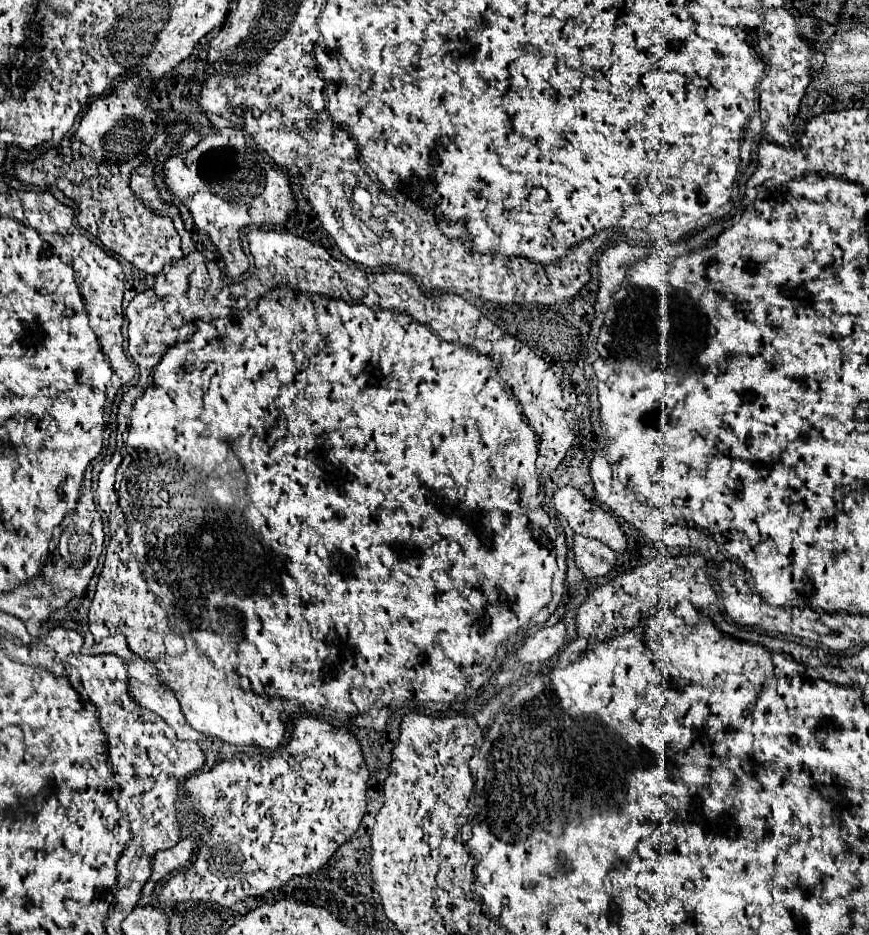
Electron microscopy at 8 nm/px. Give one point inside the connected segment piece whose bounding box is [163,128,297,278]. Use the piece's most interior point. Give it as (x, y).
(226, 188)

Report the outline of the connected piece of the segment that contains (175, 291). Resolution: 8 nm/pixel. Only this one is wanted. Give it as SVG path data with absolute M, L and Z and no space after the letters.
M195 251L174 263L167 264L157 276L154 276L153 290L155 294L160 298L180 299L189 288L188 277L191 272L205 262L205 257Z

